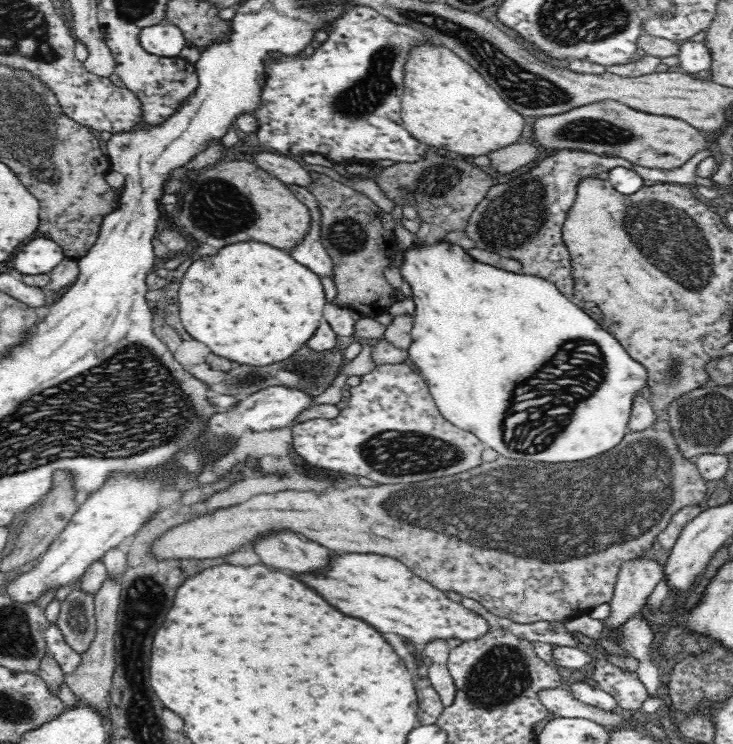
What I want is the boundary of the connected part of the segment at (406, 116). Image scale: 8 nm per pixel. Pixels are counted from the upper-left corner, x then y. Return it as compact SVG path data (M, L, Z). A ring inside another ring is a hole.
M420 42L408 54L404 76L402 126L420 144L472 160L522 140L524 116L508 106L482 74L454 54L454 50L442 44Z

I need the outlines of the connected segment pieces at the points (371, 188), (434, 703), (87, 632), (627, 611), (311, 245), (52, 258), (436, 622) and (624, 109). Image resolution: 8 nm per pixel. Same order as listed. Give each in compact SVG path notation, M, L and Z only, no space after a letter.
M304 166L304 170L306 172L320 172L320 174L326 174L326 176L330 176L332 180L336 180L336 182L342 182L342 184L346 184L346 186L352 186L354 190L358 190L358 192L362 192L362 194L366 194L368 196L368 200L372 200L380 210L384 210L384 214L390 214L396 206L388 200L388 196L382 192L382 188L374 182L374 180L364 180L364 182L354 182L354 180L350 180L348 176L340 176L334 168L330 170L330 168L324 168L324 166Z
M416 670L412 672L416 694L418 694L418 726L432 726L444 712L444 702L430 684L428 676L418 676Z
M80 580L72 586L70 594L62 602L58 628L66 644L80 656L92 646L96 638L96 596L88 596L80 588Z
M636 558L632 562L624 562L616 578L614 598L610 602L612 614L608 620L604 620L604 628L616 632L628 620L636 618L662 578L664 568L654 560Z
M290 184L288 188L310 210L310 230L304 236L304 240L298 246L292 248L290 254L292 254L292 258L296 258L296 262L300 262L302 266L308 266L320 278L332 278L334 280L334 264L332 264L332 258L330 258L328 250L324 248L322 238L320 238L322 214L320 214L316 196L308 188L304 188L304 186Z
M34 236L24 244L12 262L12 272L30 276L30 274L50 274L62 260L66 260L62 248L44 236Z
M334 554L324 572L302 574L298 578L306 586L312 586L342 614L360 618L374 628L380 628L378 632L392 632L414 640L416 646L434 640L470 642L490 632L490 624L486 624L478 612L452 602L446 598L446 592L416 576L396 558L386 558L380 554Z
M604 100L604 102L580 106L580 108L568 110L566 114L536 118L532 132L534 132L534 142L538 142L538 146L546 148L548 152L552 152L552 150L554 152L576 150L576 152L596 154L596 156L604 156L604 158L624 158L624 160L628 160L636 166L650 168L650 170L676 170L676 168L682 168L688 160L692 160L698 152L706 150L706 146L708 146L708 142L700 134L700 130L694 128L692 124L680 120L680 118L646 114L646 112L634 110L634 108L630 108L622 102L614 102L614 100Z

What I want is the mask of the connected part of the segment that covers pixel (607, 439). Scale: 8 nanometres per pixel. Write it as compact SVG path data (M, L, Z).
M438 242L436 246L418 246L404 252L406 262L400 270L400 276L408 286L412 286L414 302L416 302L416 314L414 314L414 326L412 326L412 346L408 350L410 360L414 360L418 372L428 382L428 388L436 400L436 406L442 412L442 418L452 422L454 426L476 434L488 448L494 448L500 456L510 460L526 460L526 462L542 462L542 464L562 464L562 462L580 462L592 456L598 456L616 444L620 444L628 436L628 422L632 414L634 398L640 394L642 388L648 386L648 370L644 370L638 362L634 362L624 348L606 332L600 328L596 320L592 320L588 314L584 314L576 304L572 304L554 284L528 276L528 274L510 274L504 270L498 270L494 266L488 266L484 262L474 260L464 248L452 246L446 242Z

